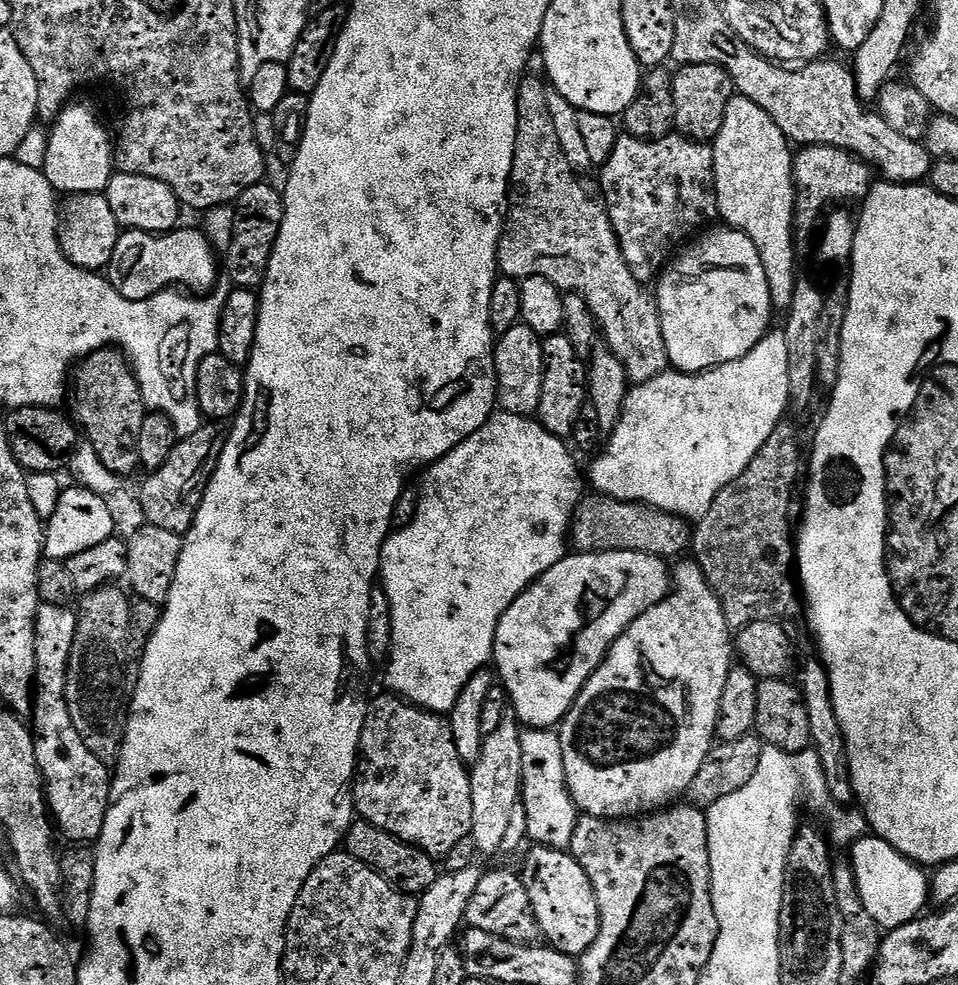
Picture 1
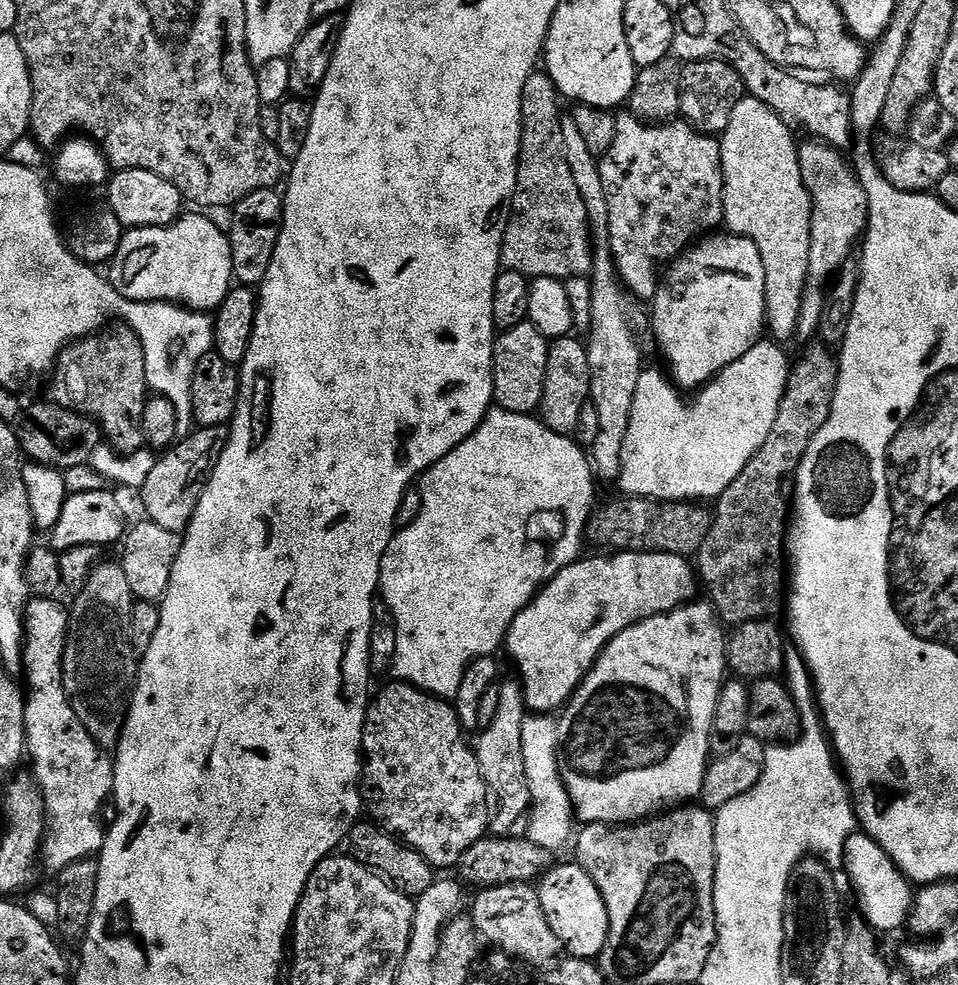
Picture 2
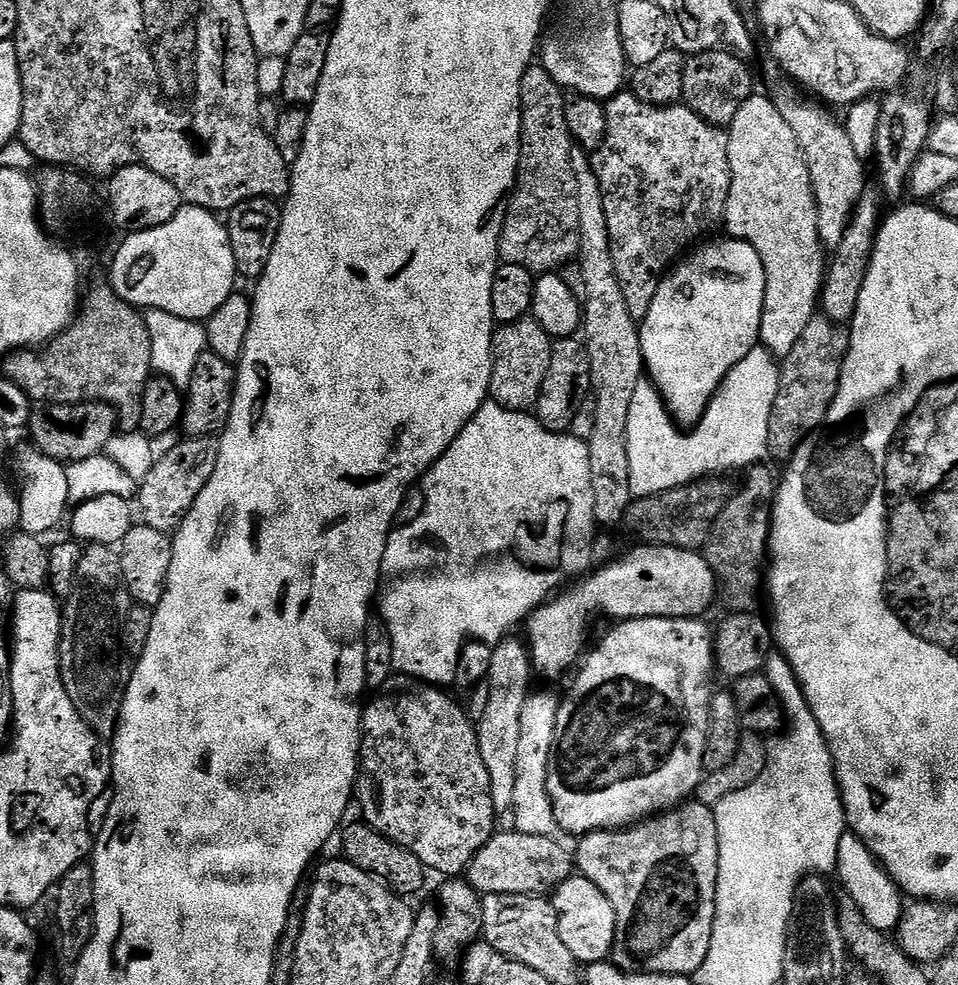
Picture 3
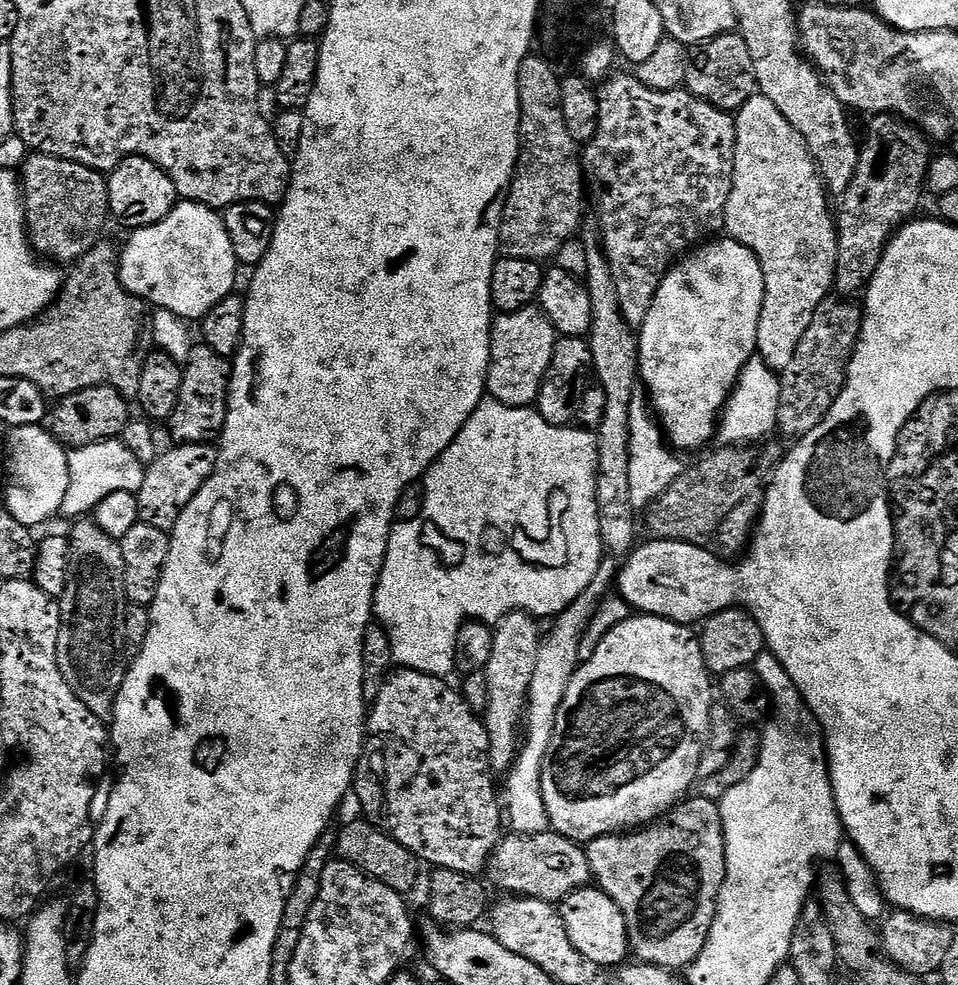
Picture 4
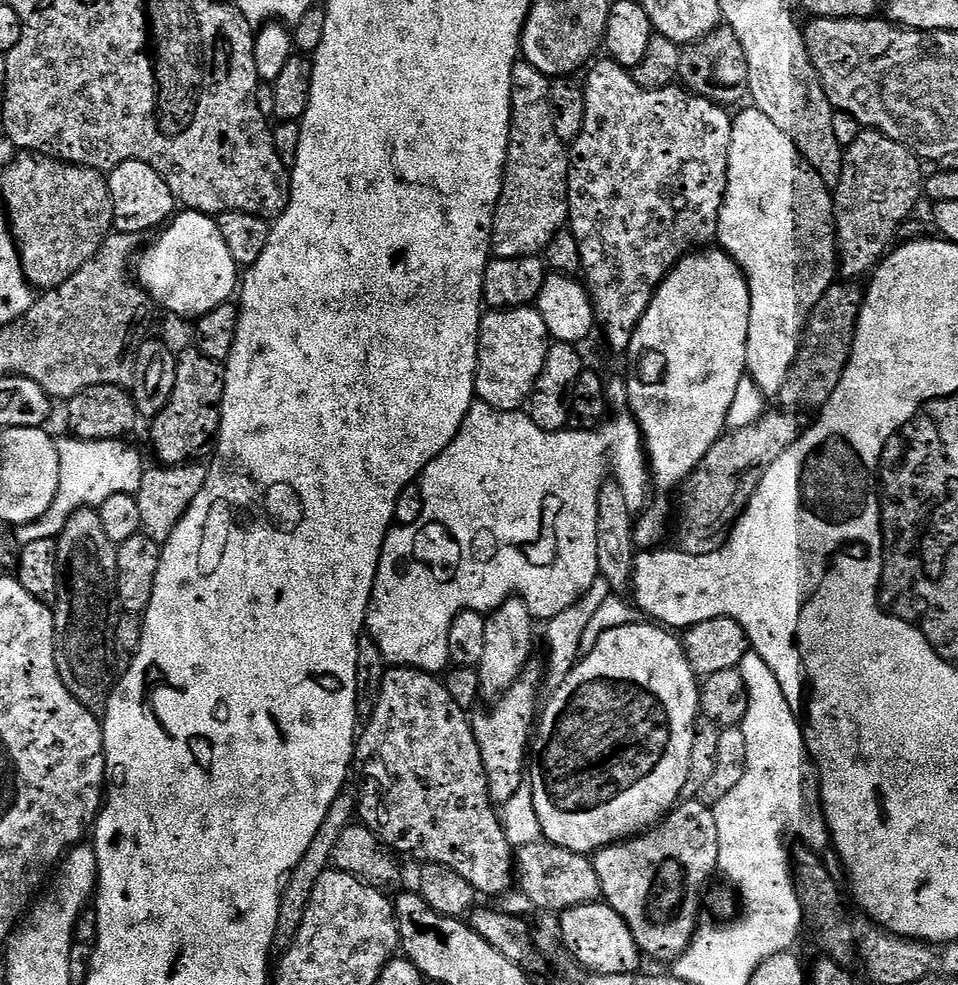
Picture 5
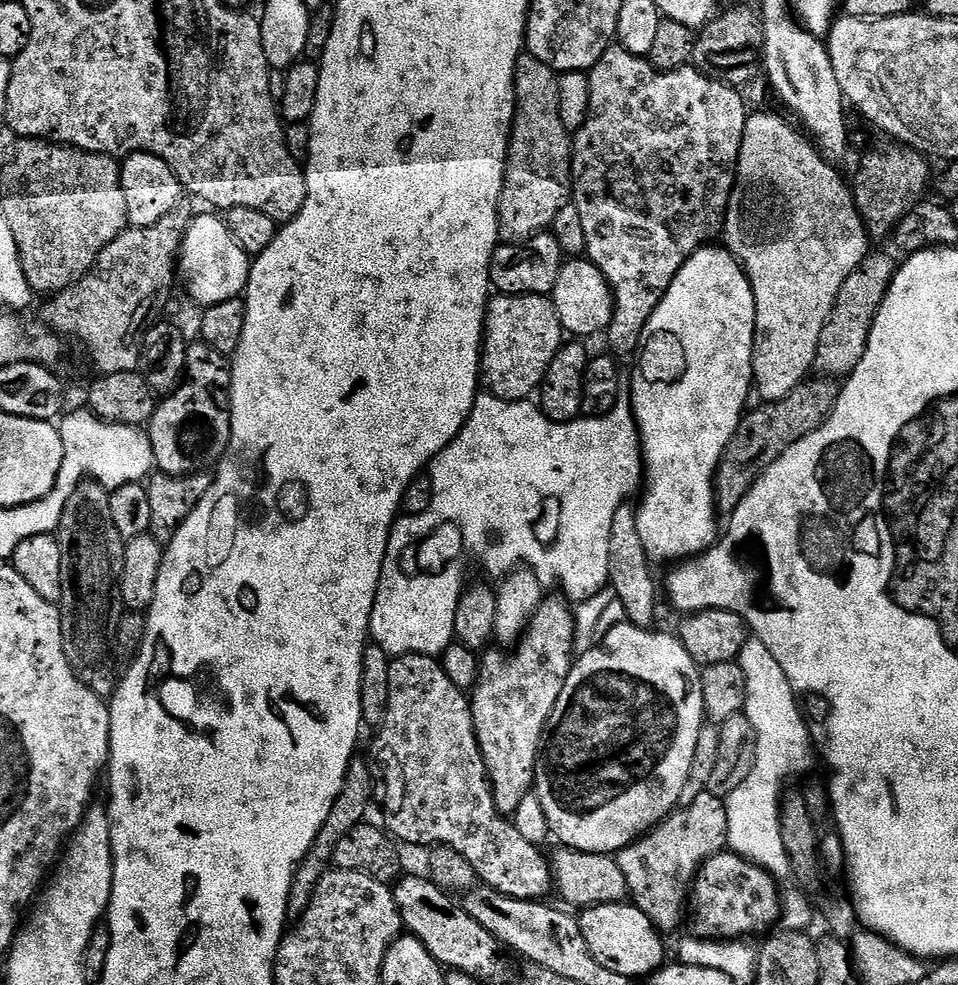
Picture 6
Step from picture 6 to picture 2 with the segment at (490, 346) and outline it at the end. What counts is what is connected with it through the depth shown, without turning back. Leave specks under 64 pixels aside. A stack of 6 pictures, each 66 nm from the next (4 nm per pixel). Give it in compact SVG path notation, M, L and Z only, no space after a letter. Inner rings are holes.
M530 322L519 324L513 328L505 328L497 335L496 345L492 347L492 377L496 387L494 400L499 407L523 416L535 413L539 409L543 398L543 384L546 382L549 343L548 337L541 334Z

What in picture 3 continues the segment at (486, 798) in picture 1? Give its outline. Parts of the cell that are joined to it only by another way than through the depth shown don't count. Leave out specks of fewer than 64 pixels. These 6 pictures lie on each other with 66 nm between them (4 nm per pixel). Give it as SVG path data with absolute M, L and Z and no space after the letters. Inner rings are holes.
M505 638L492 649L490 670L486 681L488 701L484 713L478 716L478 746L482 750L482 762L490 774L490 790L497 813L507 813L512 806L516 775L518 774L518 746L522 731L522 706L530 694L534 669L528 645L523 639Z

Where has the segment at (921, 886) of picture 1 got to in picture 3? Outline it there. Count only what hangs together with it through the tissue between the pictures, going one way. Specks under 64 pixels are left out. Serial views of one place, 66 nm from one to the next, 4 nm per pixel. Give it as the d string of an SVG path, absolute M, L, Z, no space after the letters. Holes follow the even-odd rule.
M845 831L838 842L838 862L834 873L835 879L840 879L840 884L845 888L847 899L853 900L862 910L862 918L874 926L874 930L888 934L891 928L901 927L902 917L906 912L906 900L900 887L892 880L888 869L876 859L874 853L868 849L855 832Z

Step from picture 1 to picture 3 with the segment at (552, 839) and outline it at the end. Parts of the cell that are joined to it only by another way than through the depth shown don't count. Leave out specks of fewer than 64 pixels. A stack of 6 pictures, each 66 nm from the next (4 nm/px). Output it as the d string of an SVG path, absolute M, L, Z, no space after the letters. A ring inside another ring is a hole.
M540 692L529 694L526 698L526 706L522 706L522 731L518 746L518 774L511 811L516 812L515 827L519 831L532 835L549 835L556 828L556 815L552 809L552 799L548 793L548 767L552 761L552 747L556 741L556 727L558 726L558 714L560 713L561 697L552 692Z

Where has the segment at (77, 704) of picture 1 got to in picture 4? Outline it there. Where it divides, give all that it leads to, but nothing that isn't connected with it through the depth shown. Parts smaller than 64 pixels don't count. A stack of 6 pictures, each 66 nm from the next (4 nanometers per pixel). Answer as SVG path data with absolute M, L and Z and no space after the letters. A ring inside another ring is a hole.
M80 518L71 526L73 526L72 532L70 531L72 542L71 590L65 592L59 601L58 662L62 674L76 689L80 701L95 716L108 718L111 717L112 708L116 704L116 695L130 667L130 656L124 653L124 636L120 633L124 628L124 619L128 616L128 596L124 593L124 588L126 589L124 555L120 549L119 539L115 536L107 536L96 525L95 519Z

